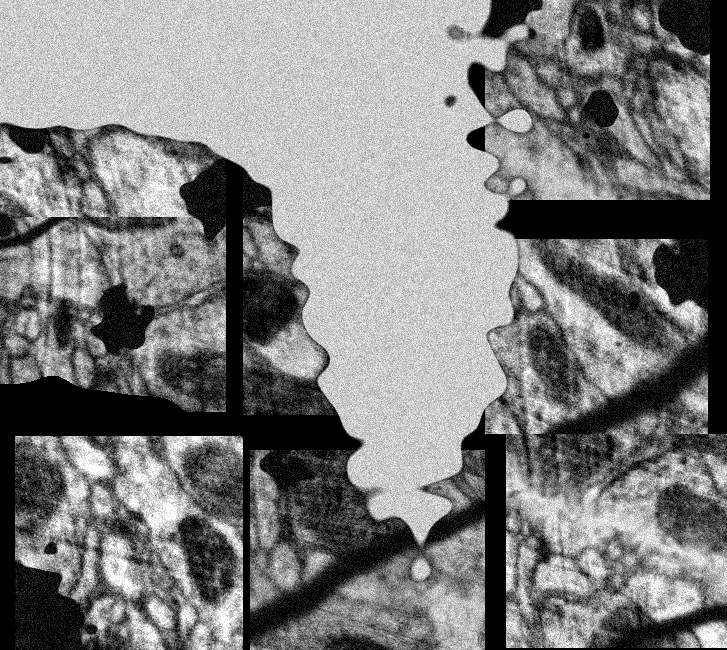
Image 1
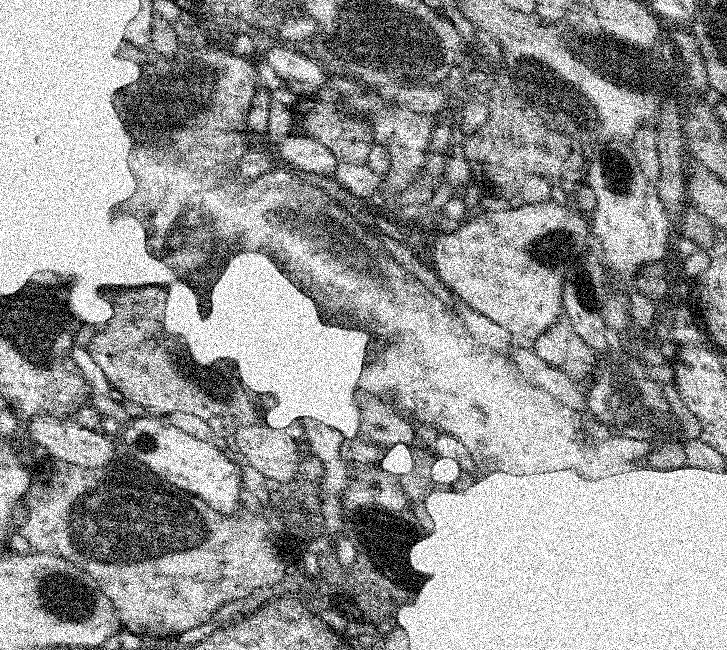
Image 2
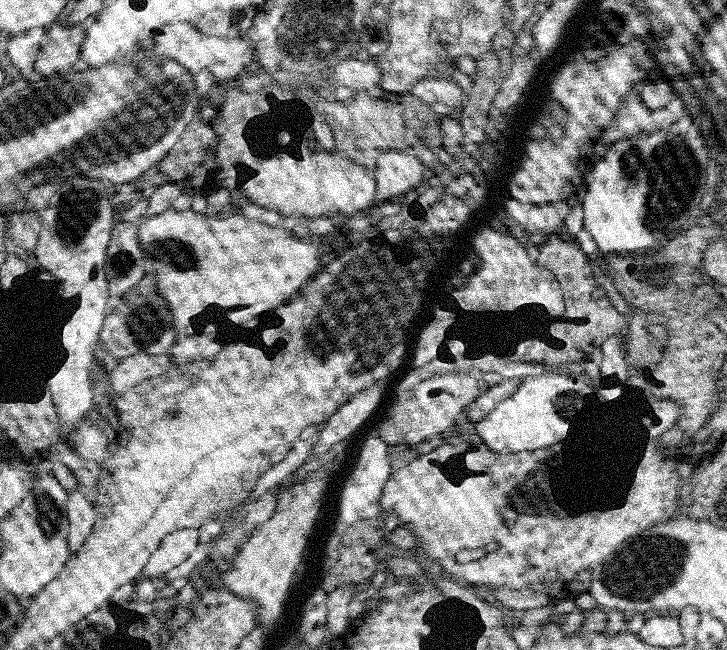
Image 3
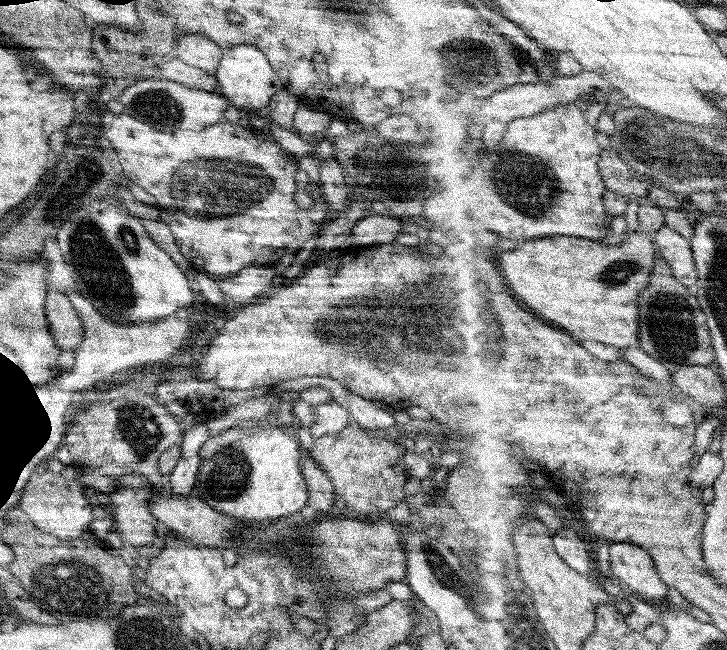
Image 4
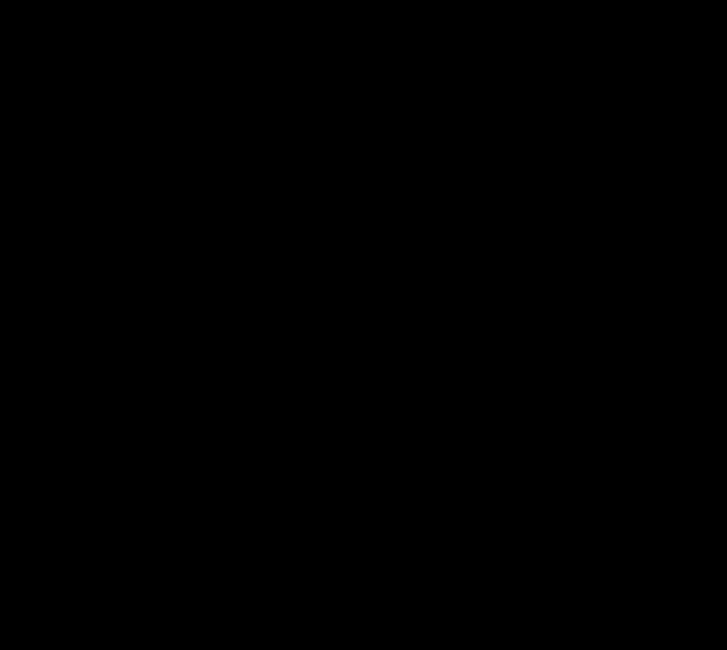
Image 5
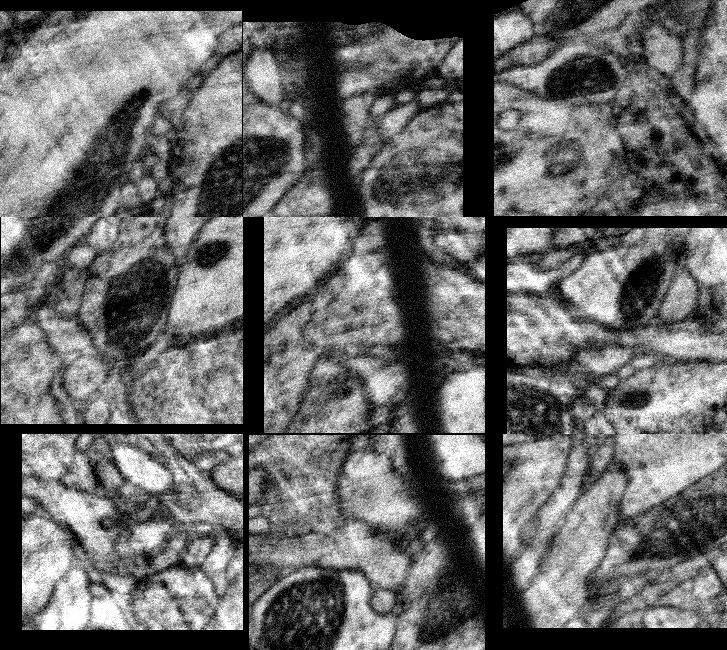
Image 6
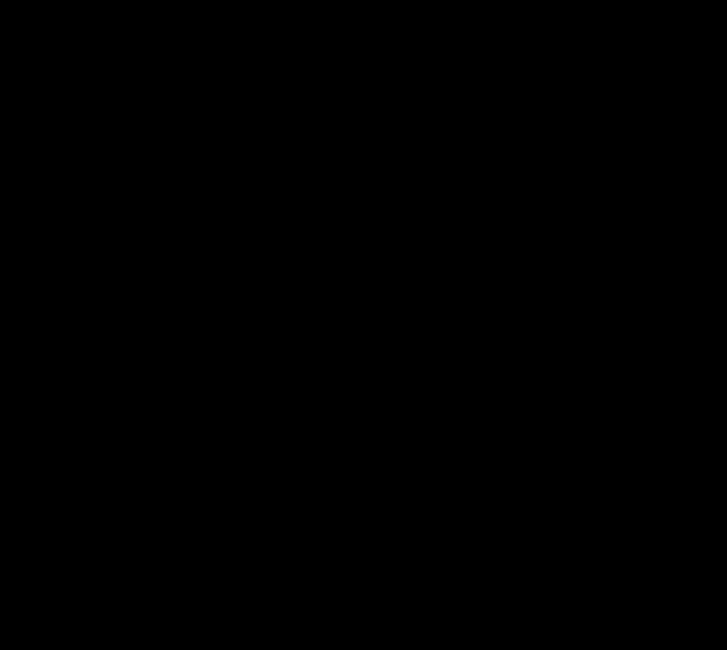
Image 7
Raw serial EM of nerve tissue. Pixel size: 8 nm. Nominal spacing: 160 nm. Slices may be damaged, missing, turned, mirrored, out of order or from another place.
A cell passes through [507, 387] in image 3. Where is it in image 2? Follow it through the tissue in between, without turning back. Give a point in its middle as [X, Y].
[191, 423]

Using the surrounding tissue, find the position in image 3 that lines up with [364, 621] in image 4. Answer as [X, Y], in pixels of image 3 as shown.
[412, 545]

